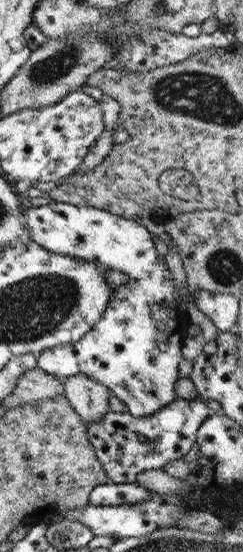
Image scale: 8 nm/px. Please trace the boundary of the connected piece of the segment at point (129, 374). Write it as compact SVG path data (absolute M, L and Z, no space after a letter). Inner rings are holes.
M50 203L45 204L45 206L35 206L35 207L27 207L24 211L24 221L26 224L26 231L28 232L28 237L31 241L39 244L41 248L47 249L49 252L53 254L64 254L69 258L82 258L84 262L93 262L95 264L100 264L100 266L104 266L104 268L108 268L108 270L117 270L117 272L123 272L123 274L127 274L129 277L129 281L125 284L119 285L114 293L110 296L108 300L107 306L103 309L99 320L91 326L91 328L85 332L85 334L77 340L77 342L54 346L45 350L42 350L38 353L36 358L36 367L41 369L43 372L47 374L51 374L53 376L60 377L64 379L65 377L75 376L75 375L85 375L97 382L100 382L101 385L107 387L109 394L111 396L115 396L118 400L123 402L125 406L125 411L127 414L135 417L135 418L143 418L147 417L157 410L164 408L169 404L169 402L173 402L176 398L180 397L179 394L175 394L174 390L174 382L178 379L178 364L181 356L180 346L185 337L185 332L189 323L187 312L185 311L185 303L179 298L179 294L175 292L175 287L173 287L173 283L171 283L171 278L169 278L169 270L167 266L162 261L161 257L157 255L155 251L155 246L153 245L153 241L151 237L142 225L135 223L135 221L128 216L117 216L114 214L109 214L105 212L105 210L99 210L99 208L91 208L87 206L75 206L71 204L57 204Z

